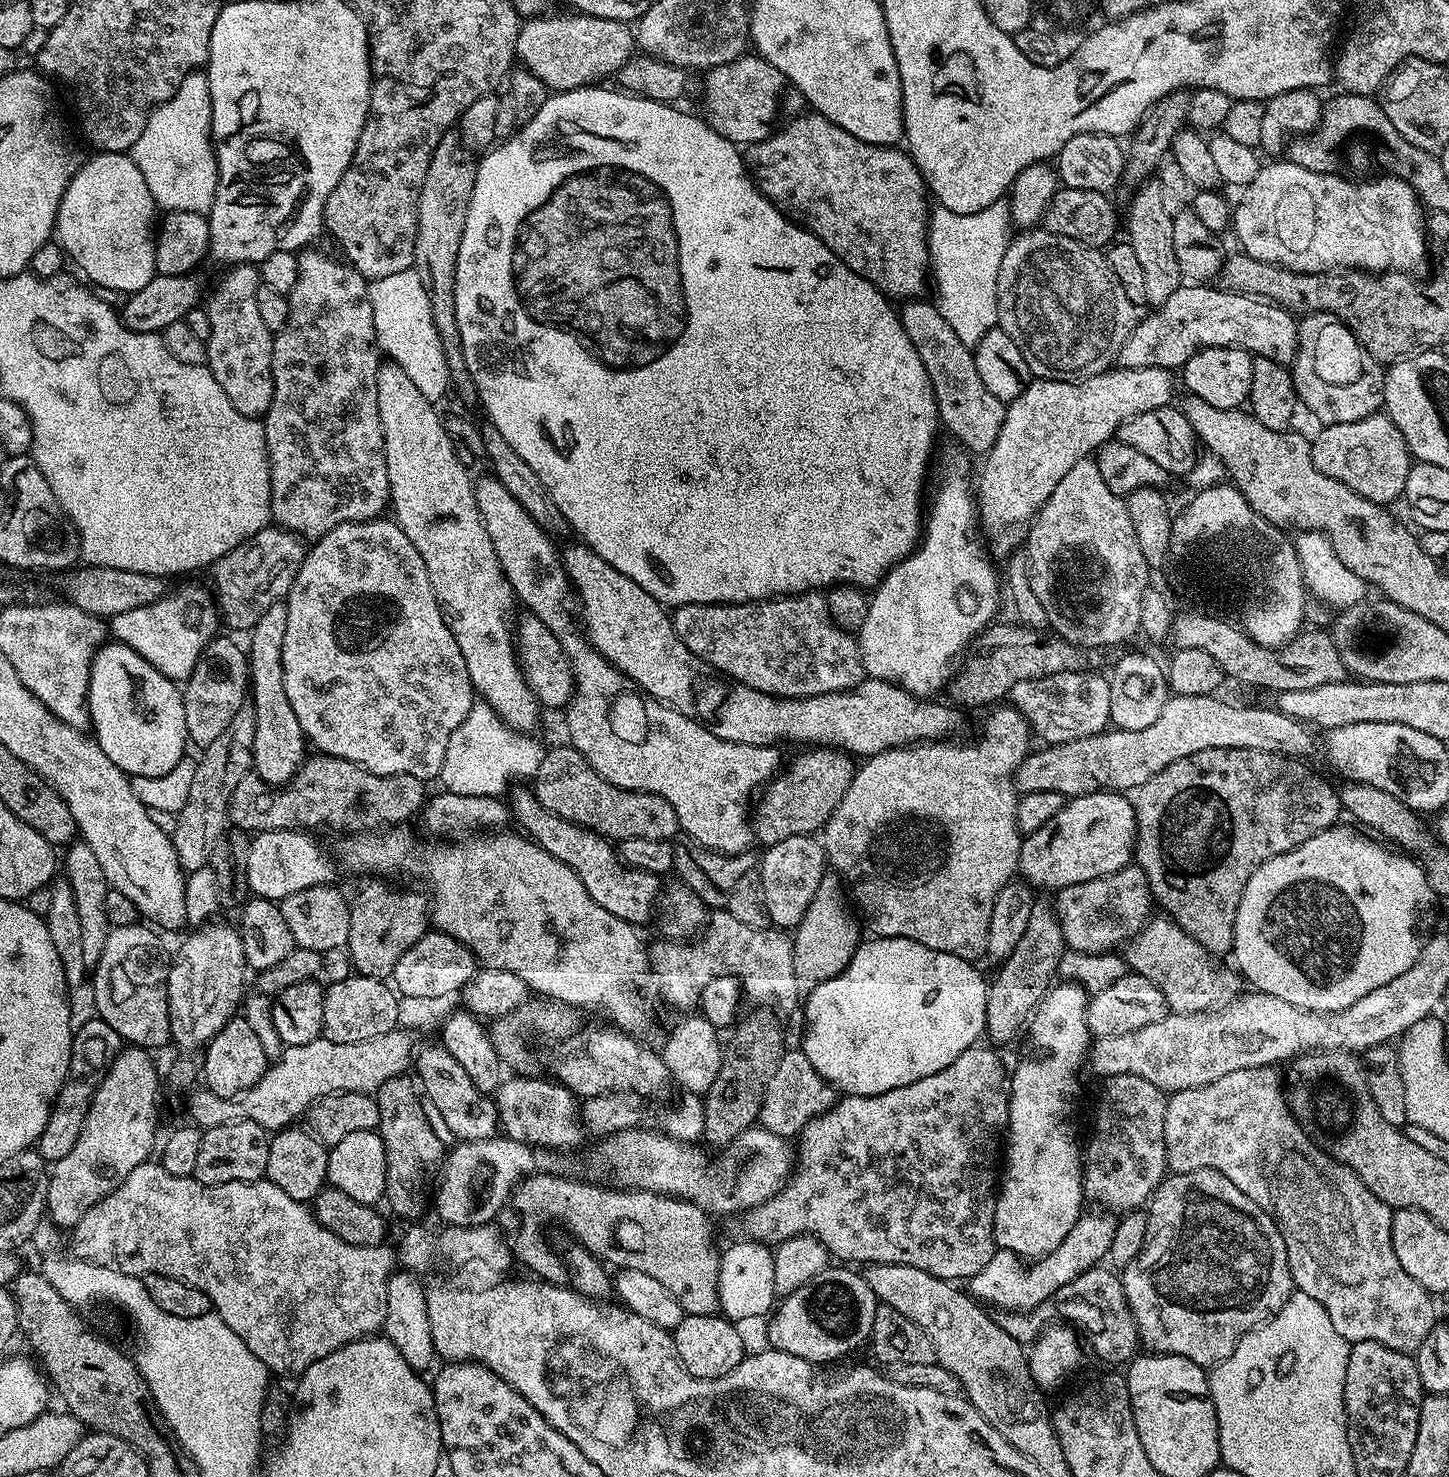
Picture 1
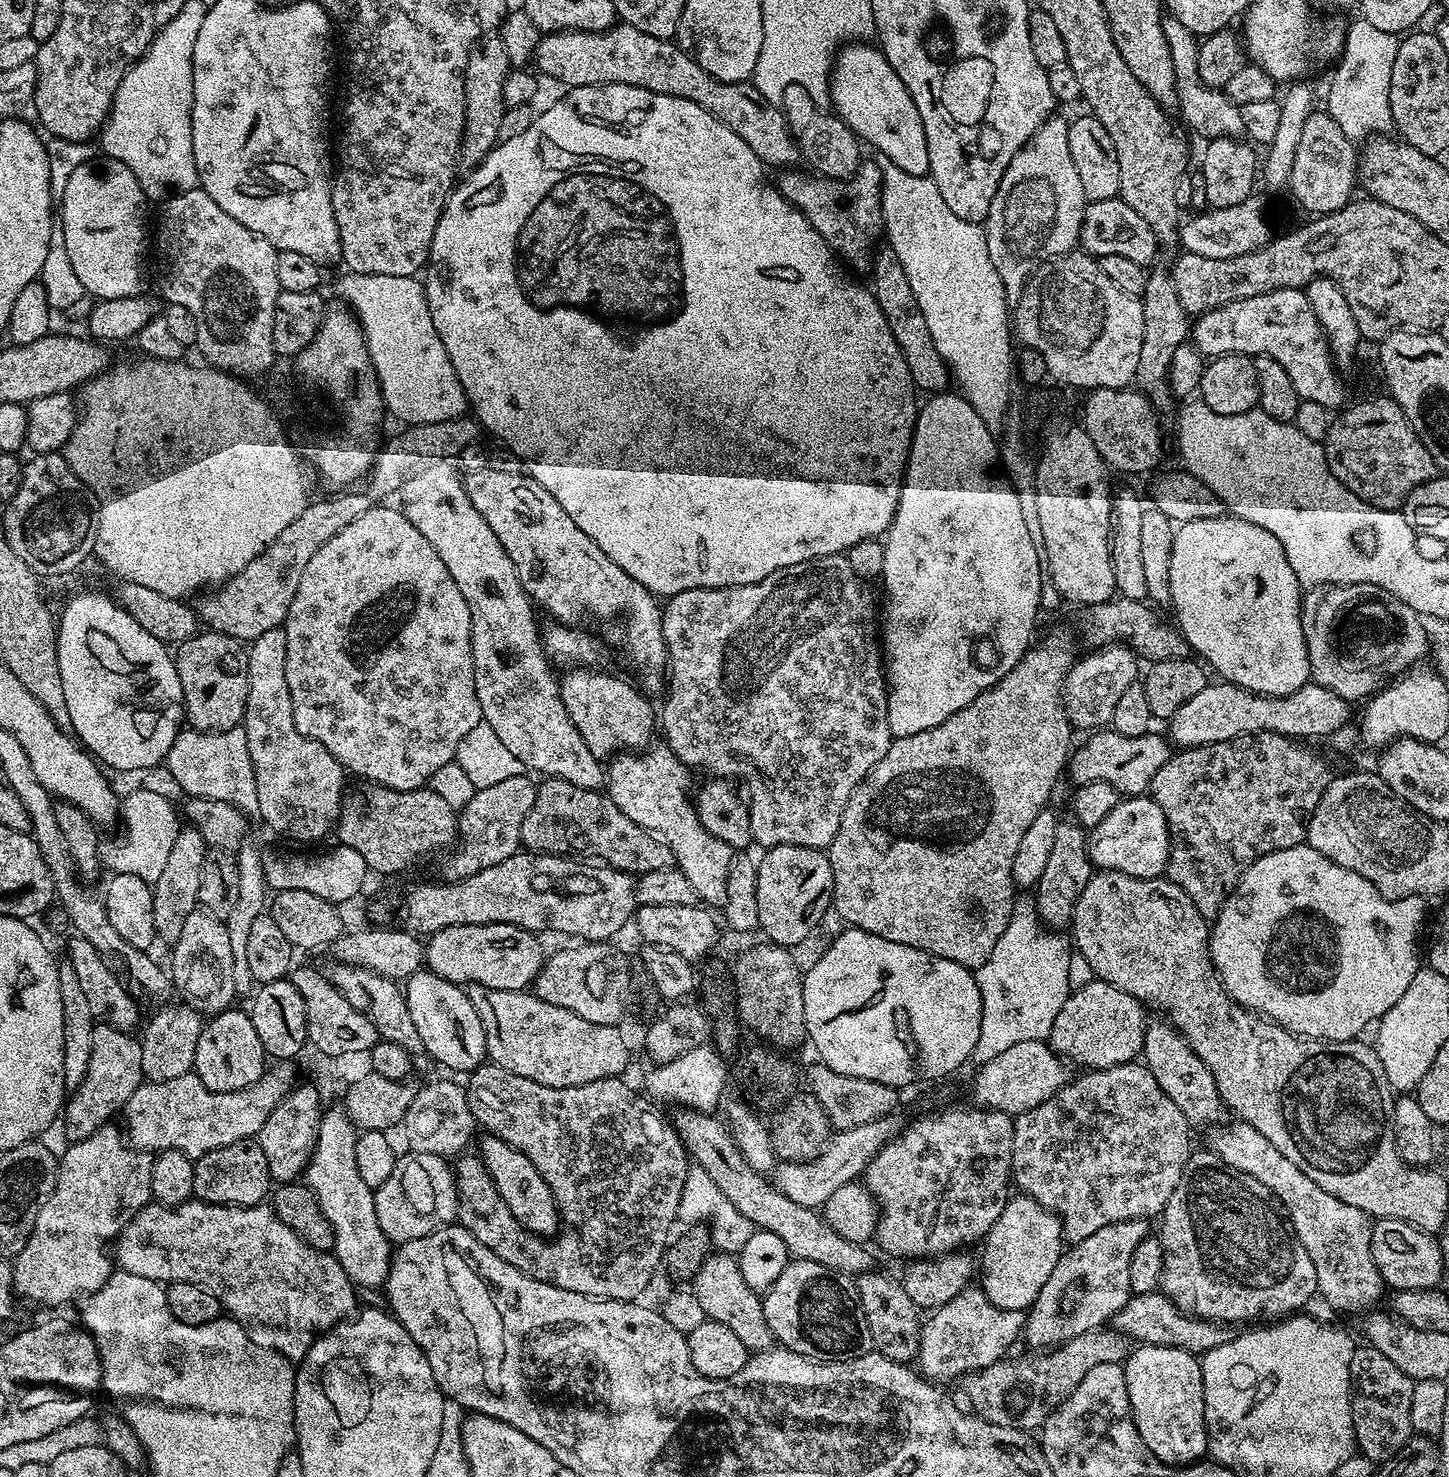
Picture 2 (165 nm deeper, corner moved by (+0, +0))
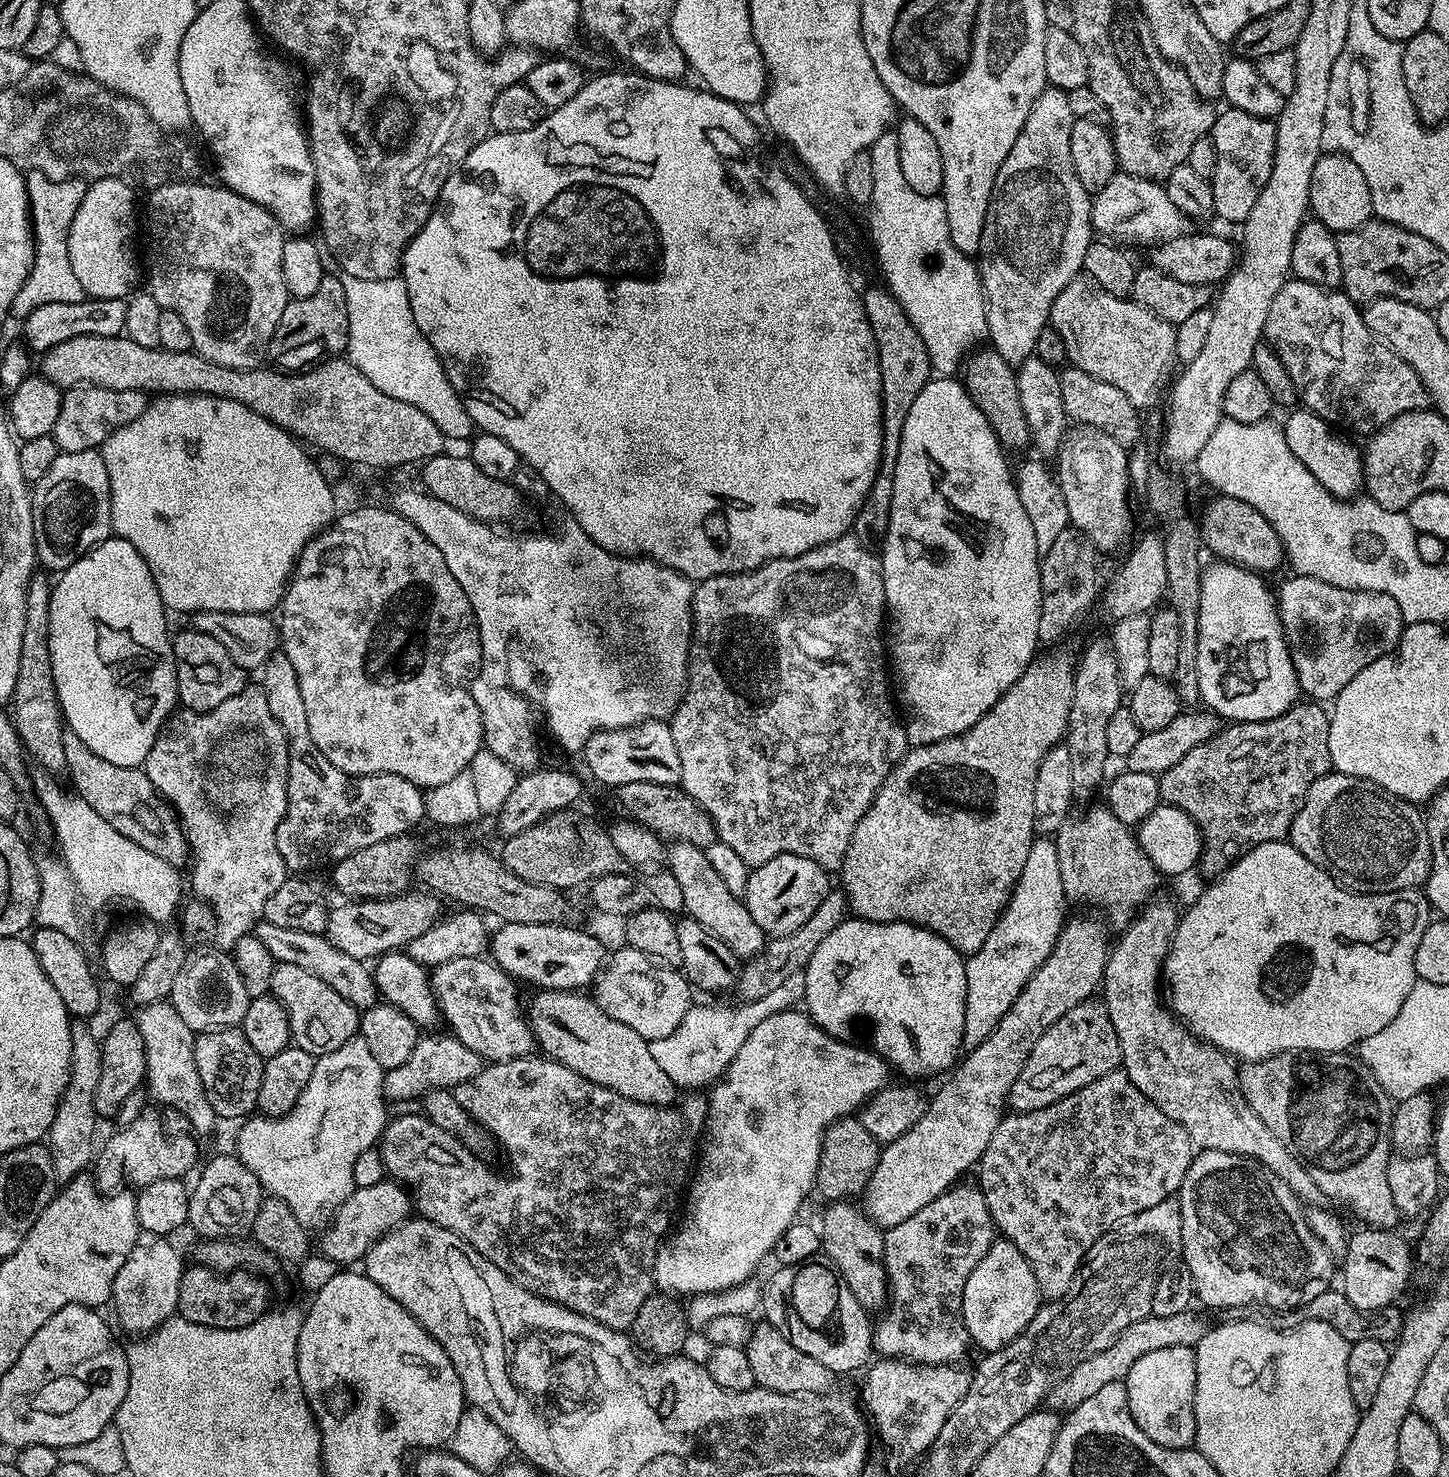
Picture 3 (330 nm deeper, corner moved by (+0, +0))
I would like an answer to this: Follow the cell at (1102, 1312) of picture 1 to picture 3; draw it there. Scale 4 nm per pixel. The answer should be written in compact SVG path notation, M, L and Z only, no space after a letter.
M1329 1290L1318 1294L1318 1298L1310 1298L1298 1308L1275 1308L1274 1306L1266 1306L1265 1304L1247 1304L1241 1308L1231 1309L1230 1316L1233 1320L1245 1320L1246 1322L1254 1322L1254 1326L1266 1326L1270 1330L1278 1330L1285 1332L1291 1328L1297 1328L1299 1324L1305 1324L1311 1320L1318 1322L1326 1322L1326 1326L1338 1330L1338 1334L1342 1334L1342 1338L1346 1338L1352 1344L1357 1344L1363 1340L1373 1340L1374 1342L1382 1342L1391 1345L1393 1342L1399 1341L1400 1331L1404 1325L1405 1313L1399 1312L1399 1307L1381 1308L1379 1312L1363 1312L1358 1310L1358 1306L1354 1306L1354 1302L1350 1302L1350 1298L1346 1298L1343 1291Z

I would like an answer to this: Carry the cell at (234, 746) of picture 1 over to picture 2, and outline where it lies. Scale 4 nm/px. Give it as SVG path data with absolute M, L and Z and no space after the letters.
M191 826L181 827L178 838L174 838L174 847L170 849L170 858L166 861L162 874L156 879L152 889L154 926L157 937L161 941L165 940L165 945L176 943L178 934L182 934L182 925L186 923L186 918L190 918L190 914L197 911L200 902L198 886L202 886L205 851L206 845L200 831Z

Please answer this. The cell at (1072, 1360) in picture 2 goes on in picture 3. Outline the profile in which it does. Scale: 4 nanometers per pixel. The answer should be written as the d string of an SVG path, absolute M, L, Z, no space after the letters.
M1189 1310L1182 1314L1170 1314L1170 1318L1158 1318L1151 1315L1142 1318L1142 1322L1134 1322L1134 1326L1126 1326L1114 1338L1114 1342L1106 1350L1094 1354L1094 1358L1086 1358L1073 1372L1062 1382L1055 1384L1048 1391L1046 1404L1053 1412L1067 1414L1072 1409L1082 1406L1086 1398L1093 1396L1097 1390L1103 1390L1105 1386L1110 1386L1110 1382L1118 1382L1128 1375L1130 1366L1138 1362L1138 1358L1152 1353L1154 1350L1166 1350L1166 1346L1186 1346L1195 1349L1198 1342L1208 1333L1209 1321L1206 1322L1200 1316L1195 1316L1195 1311Z

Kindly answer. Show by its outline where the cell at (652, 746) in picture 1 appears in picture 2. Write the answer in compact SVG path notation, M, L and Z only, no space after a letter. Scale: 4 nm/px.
M668 747L655 748L639 754L617 755L606 768L606 794L630 822L638 822L638 826L668 843L675 867L686 874L697 901L723 906L734 850L722 838L710 834L698 818L696 805L690 799L693 787L690 769Z

